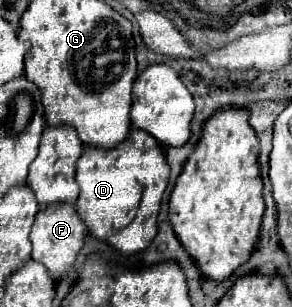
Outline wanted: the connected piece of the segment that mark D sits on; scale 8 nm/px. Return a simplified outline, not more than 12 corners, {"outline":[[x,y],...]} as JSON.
{"outline":[[133,128],[83,150],[75,210],[121,254],[149,248],[169,166]]}

